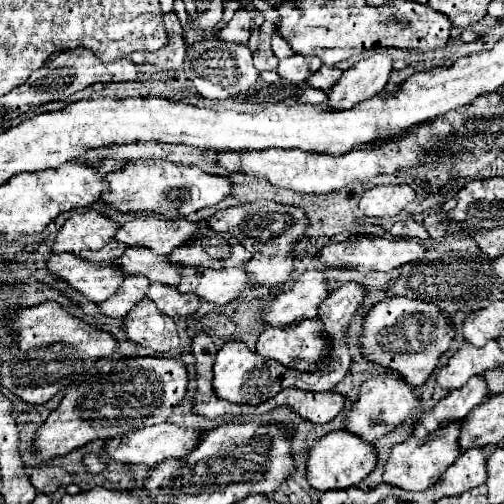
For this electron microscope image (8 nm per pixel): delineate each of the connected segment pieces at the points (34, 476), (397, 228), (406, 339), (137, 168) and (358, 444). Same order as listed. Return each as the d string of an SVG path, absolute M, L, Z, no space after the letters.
M37 465L29 469L29 479L39 493L55 493L59 487L69 485L73 479L63 467L45 467Z
M413 219L409 221L399 221L391 227L391 235L393 237L415 237L415 239L429 239L429 233L425 231L425 227Z
M389 297L377 303L367 313L363 329L363 355L369 361L397 371L413 387L419 387L429 379L441 355L451 349L455 337L455 325L451 323L449 313L439 309L435 303L409 297Z
M163 159L131 161L125 169L107 175L107 183L109 187L101 199L111 203L117 211L153 211L167 219L175 219L177 213L187 217L203 207L223 201L233 191L233 181L229 175L209 175L203 173L197 165L171 163Z
M331 431L309 451L307 461L307 479L311 487L327 491L327 489L345 489L351 485L357 485L361 479L365 479L373 469L377 467L377 449L371 443L365 443L359 435L353 437L349 431Z

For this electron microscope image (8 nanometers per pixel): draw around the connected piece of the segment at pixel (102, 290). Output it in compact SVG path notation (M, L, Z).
M55 253L49 259L47 269L57 277L69 281L85 297L95 303L103 303L117 293L117 287L125 281L125 275L109 263L89 263L89 259L77 259L77 255Z

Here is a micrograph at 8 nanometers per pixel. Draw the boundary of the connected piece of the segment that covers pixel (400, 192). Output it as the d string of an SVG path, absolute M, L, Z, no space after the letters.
M377 185L367 189L359 201L359 209L365 215L391 219L399 215L413 199L415 189L411 185Z

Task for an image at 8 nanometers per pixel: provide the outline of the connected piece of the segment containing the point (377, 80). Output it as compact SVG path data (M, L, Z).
M381 53L355 63L331 87L329 101L323 107L333 107L333 109L347 107L349 109L361 99L381 93L387 85L391 71L393 71L393 59Z

